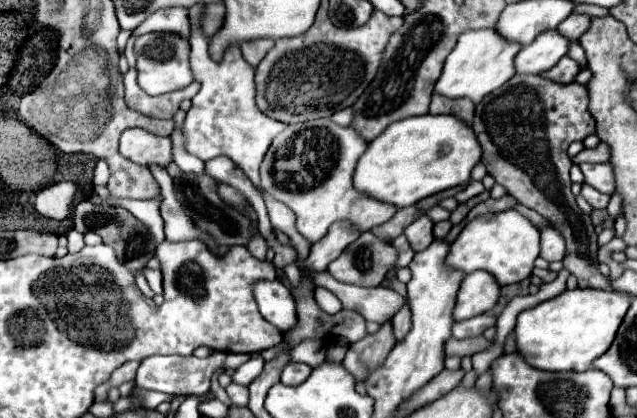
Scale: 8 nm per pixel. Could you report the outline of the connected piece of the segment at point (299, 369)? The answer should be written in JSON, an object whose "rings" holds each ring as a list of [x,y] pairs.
{"rings":[[[288,363],[286,369],[282,369],[280,381],[282,381],[284,385],[300,385],[300,383],[304,383],[304,381],[308,379],[310,371],[312,371],[312,369],[310,369],[308,365],[302,365],[302,363]]]}

